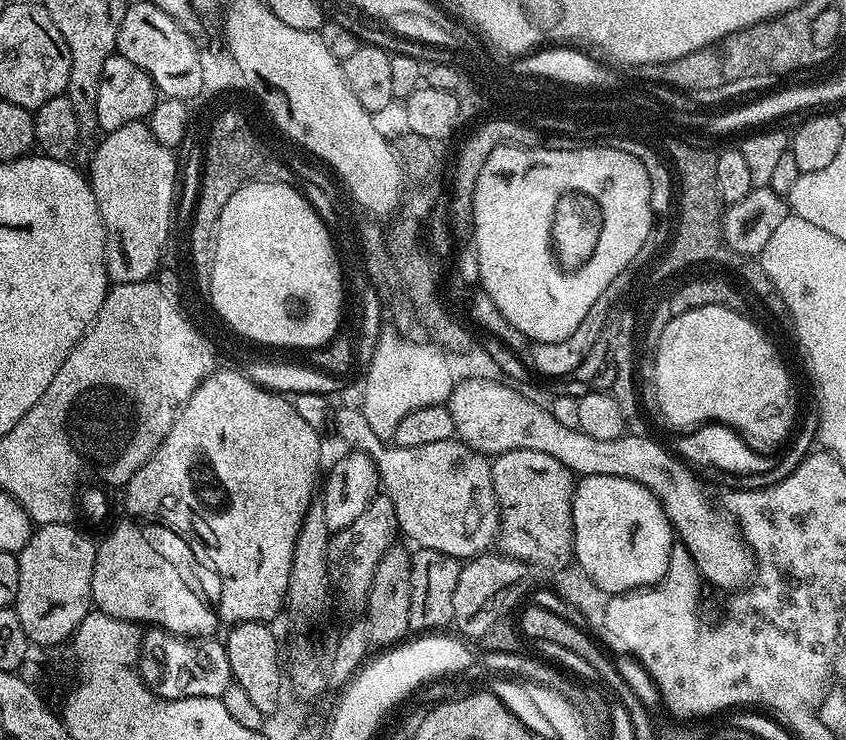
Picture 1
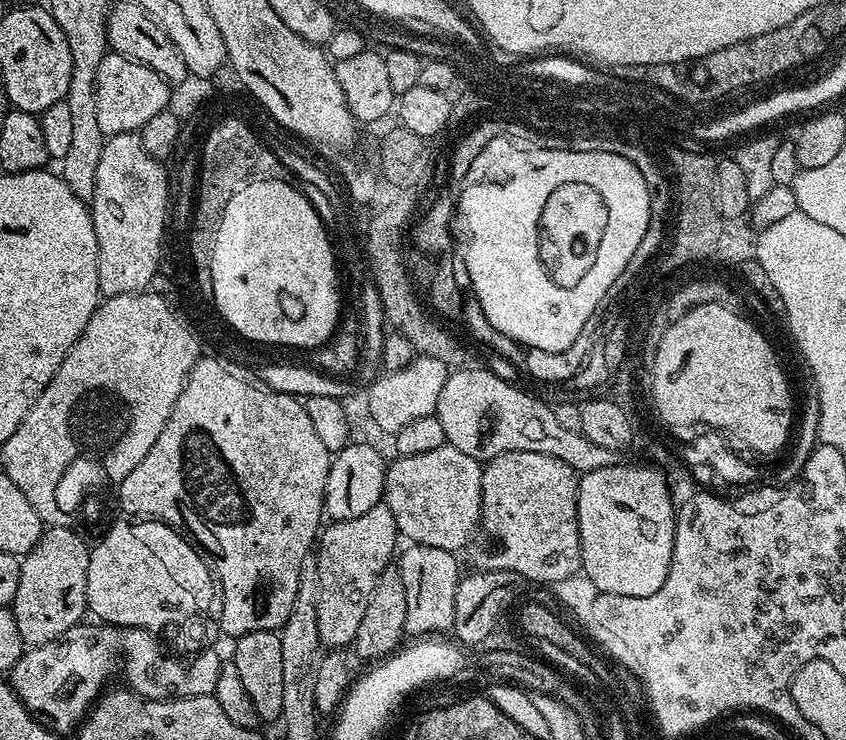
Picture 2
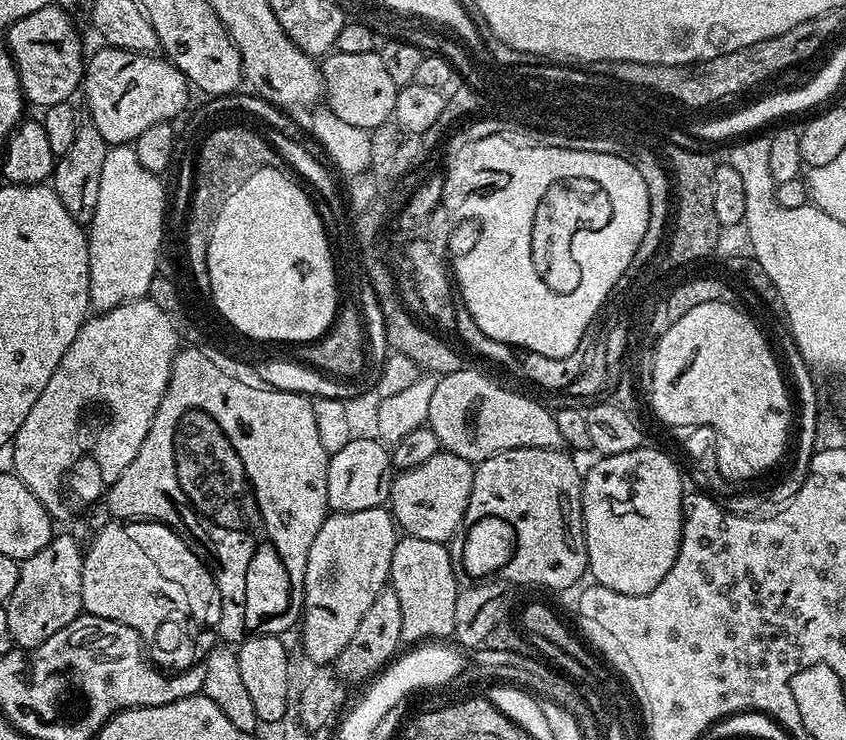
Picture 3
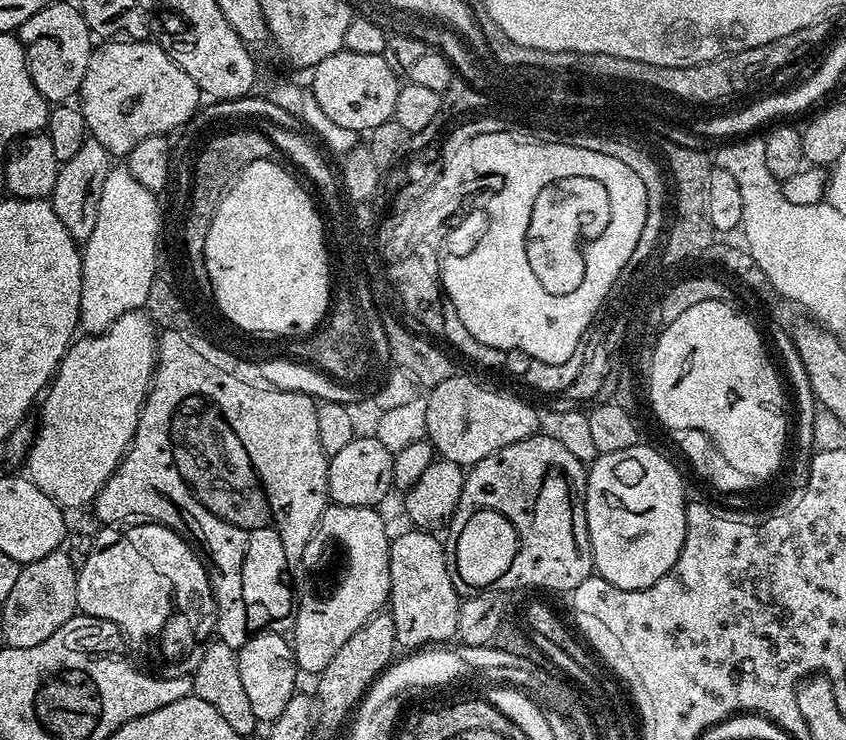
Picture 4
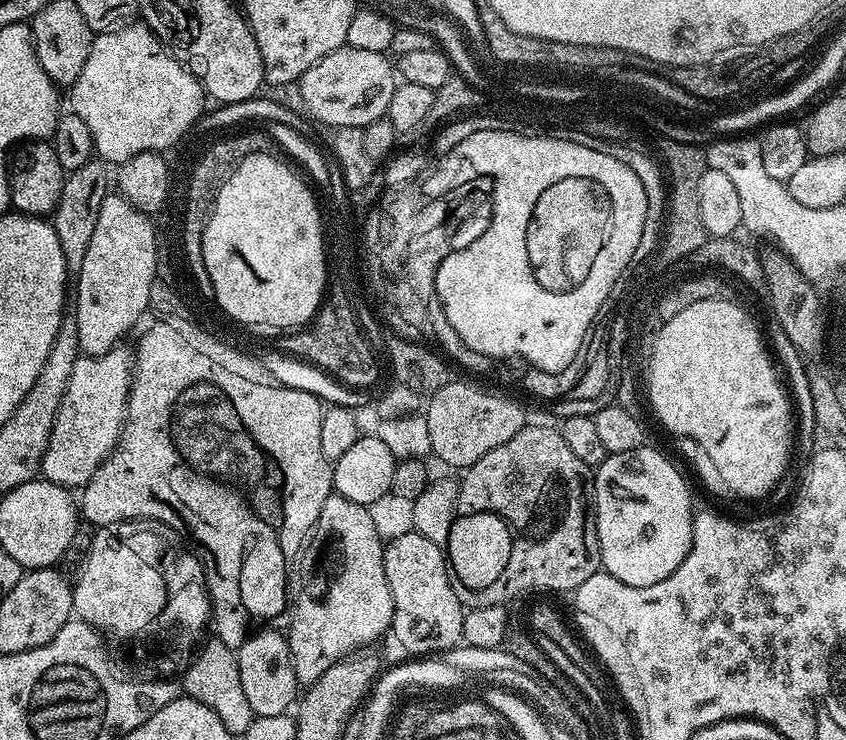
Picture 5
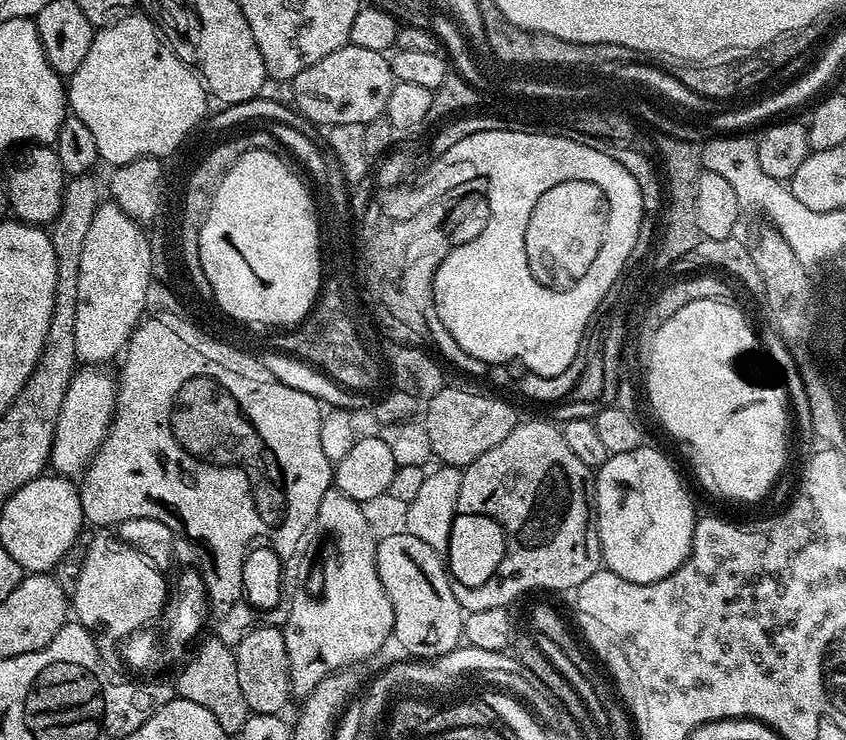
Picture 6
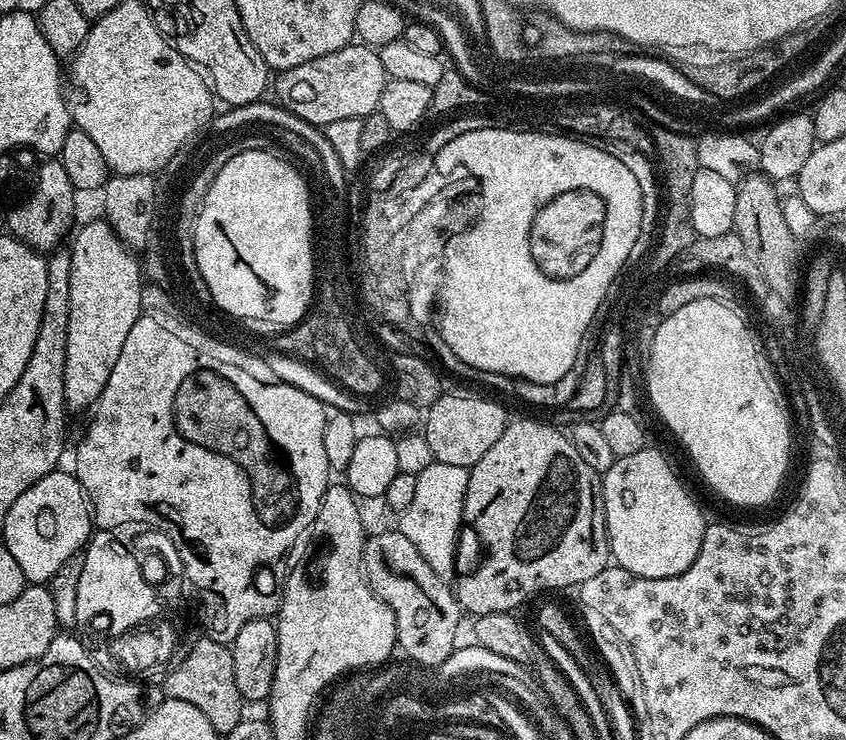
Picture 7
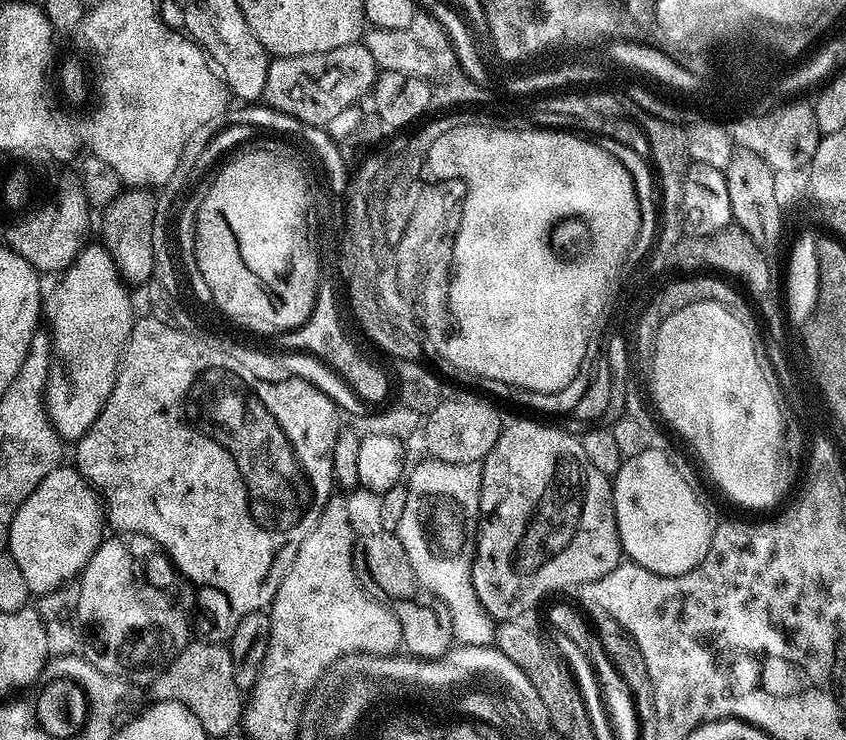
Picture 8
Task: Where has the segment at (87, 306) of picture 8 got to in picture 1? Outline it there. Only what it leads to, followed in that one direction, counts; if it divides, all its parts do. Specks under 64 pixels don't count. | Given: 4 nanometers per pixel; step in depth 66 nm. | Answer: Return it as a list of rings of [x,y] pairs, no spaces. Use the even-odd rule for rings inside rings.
[[[144,120],[118,126],[103,138],[105,140],[97,146],[96,153],[92,156],[90,183],[106,233],[108,278],[118,284],[146,280],[161,267],[160,247],[165,247],[169,239],[170,225],[174,220],[172,192],[178,183],[177,157],[173,149],[162,146],[154,138]]]

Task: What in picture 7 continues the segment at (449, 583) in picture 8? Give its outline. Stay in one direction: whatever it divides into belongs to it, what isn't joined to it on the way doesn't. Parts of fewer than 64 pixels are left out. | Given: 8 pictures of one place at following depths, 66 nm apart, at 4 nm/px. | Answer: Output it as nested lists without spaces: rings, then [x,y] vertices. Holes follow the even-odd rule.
[[[433,462],[416,475],[418,487],[414,498],[404,512],[399,513],[398,530],[418,546],[418,554],[426,558],[434,574],[448,578],[456,568],[456,539],[460,536],[460,524],[465,523],[464,499],[468,485],[468,469],[462,466],[446,466]]]

